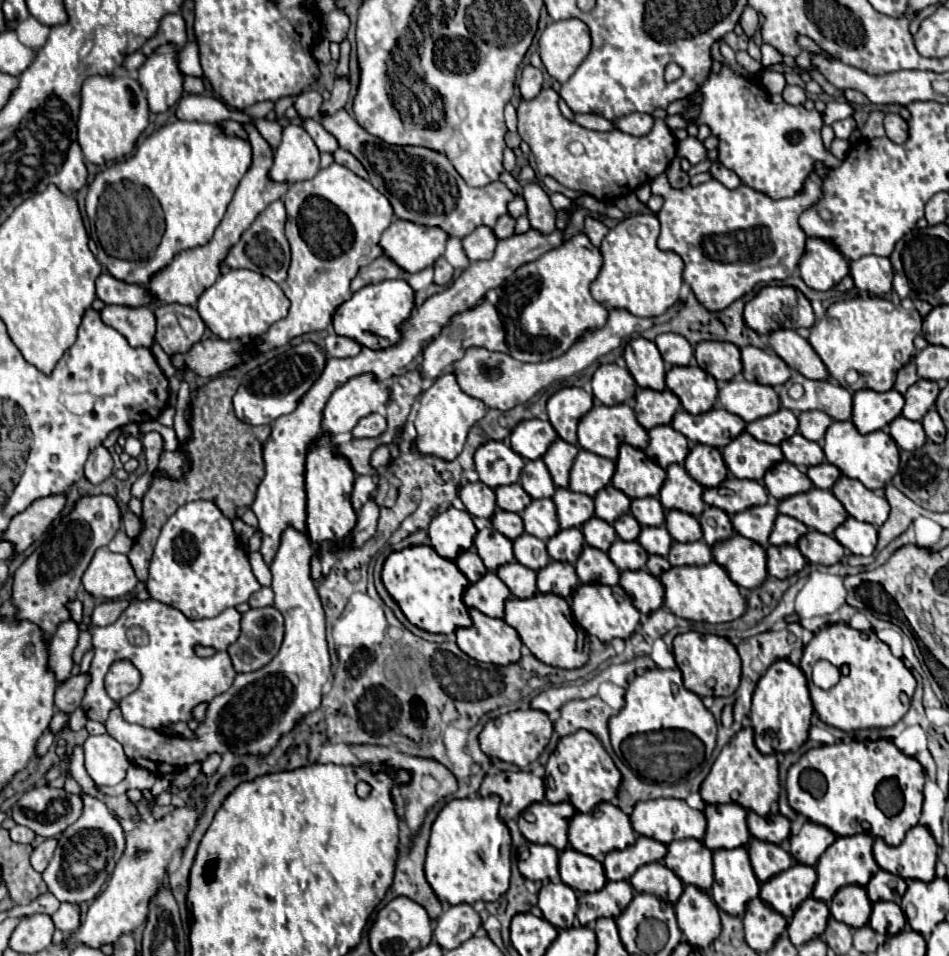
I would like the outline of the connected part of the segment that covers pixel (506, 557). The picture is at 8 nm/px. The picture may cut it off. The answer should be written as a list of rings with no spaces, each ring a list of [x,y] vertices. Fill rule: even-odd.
[[[493,527],[481,529],[475,535],[473,545],[475,545],[475,551],[479,553],[479,557],[483,559],[485,567],[491,573],[495,573],[501,565],[507,565],[507,563],[515,561],[513,543]]]

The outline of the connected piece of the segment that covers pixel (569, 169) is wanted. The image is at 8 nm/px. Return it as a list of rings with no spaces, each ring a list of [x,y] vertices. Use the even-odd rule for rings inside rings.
[[[541,89],[541,93],[533,101],[521,101],[517,107],[519,135],[535,155],[537,173],[541,177],[551,175],[567,189],[583,191],[599,201],[615,201],[653,181],[669,167],[669,163],[677,155],[677,139],[663,119],[657,119],[653,129],[641,137],[633,137],[617,129],[599,133],[567,121],[561,115],[557,103],[559,95],[553,89]],[[571,141],[583,143],[585,151],[581,155],[569,153],[567,147]]]

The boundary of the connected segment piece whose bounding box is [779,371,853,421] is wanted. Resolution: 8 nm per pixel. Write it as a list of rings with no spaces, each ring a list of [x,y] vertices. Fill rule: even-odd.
[[[793,371],[791,379],[779,389],[779,397],[783,407],[793,413],[819,409],[835,421],[849,421],[853,415],[853,395],[845,387],[831,381],[811,381],[807,377],[801,377],[797,371]],[[793,383],[801,383],[805,387],[805,395],[799,401],[787,395],[787,389]]]

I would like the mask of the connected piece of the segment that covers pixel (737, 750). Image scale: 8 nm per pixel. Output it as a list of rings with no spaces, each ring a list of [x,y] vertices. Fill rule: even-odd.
[[[741,729],[719,753],[707,779],[701,785],[701,797],[707,805],[737,803],[747,811],[767,817],[771,805],[779,799],[779,769],[775,755],[761,755],[753,743],[753,729]]]

